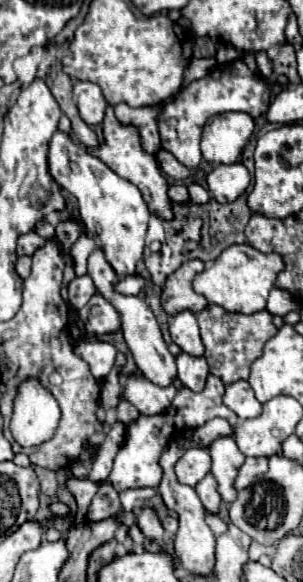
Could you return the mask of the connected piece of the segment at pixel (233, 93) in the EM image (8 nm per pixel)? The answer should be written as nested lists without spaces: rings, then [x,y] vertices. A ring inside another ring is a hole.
[[[243,60],[221,64],[215,70],[211,70],[207,76],[187,84],[175,96],[173,102],[161,106],[161,114],[157,118],[159,134],[161,134],[161,148],[171,152],[183,166],[197,168],[197,164],[201,162],[199,138],[209,116],[229,112],[229,110],[241,110],[257,118],[269,108],[269,98],[271,98],[269,84],[263,80],[257,80]]]

